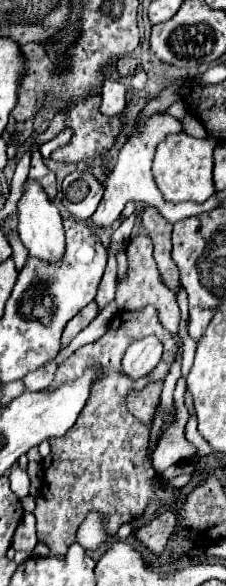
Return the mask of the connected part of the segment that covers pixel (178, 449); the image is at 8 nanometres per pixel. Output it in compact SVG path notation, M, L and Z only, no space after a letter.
M185 378L177 380L173 402L175 402L175 418L161 434L157 450L151 456L153 468L159 474L170 466L178 464L181 459L193 456L197 452L196 447L185 438L185 426L189 420L189 412L185 406Z

